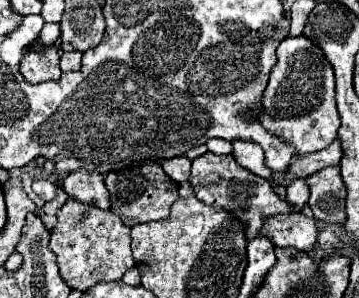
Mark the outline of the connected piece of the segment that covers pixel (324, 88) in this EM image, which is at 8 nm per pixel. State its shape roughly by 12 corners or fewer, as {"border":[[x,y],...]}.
{"border":[[301,35],[283,39],[259,101],[295,157],[337,137],[333,67]]}

